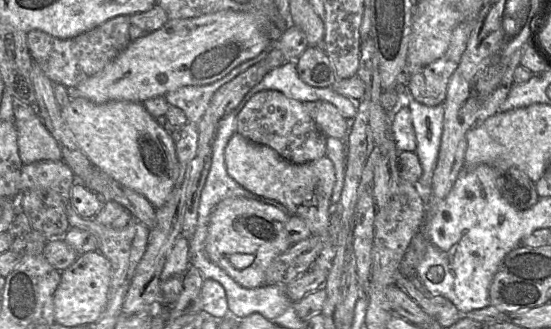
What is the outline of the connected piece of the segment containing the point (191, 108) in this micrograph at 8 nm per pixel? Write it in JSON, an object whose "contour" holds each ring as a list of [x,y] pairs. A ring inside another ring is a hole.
{"contour":[[[251,58],[232,69],[221,79],[202,86],[183,86],[182,90],[165,94],[165,99],[170,105],[180,108],[186,115],[188,123],[198,124],[204,116],[213,94],[224,84],[230,82],[236,76],[235,74],[244,69],[244,66],[252,61]]]}

